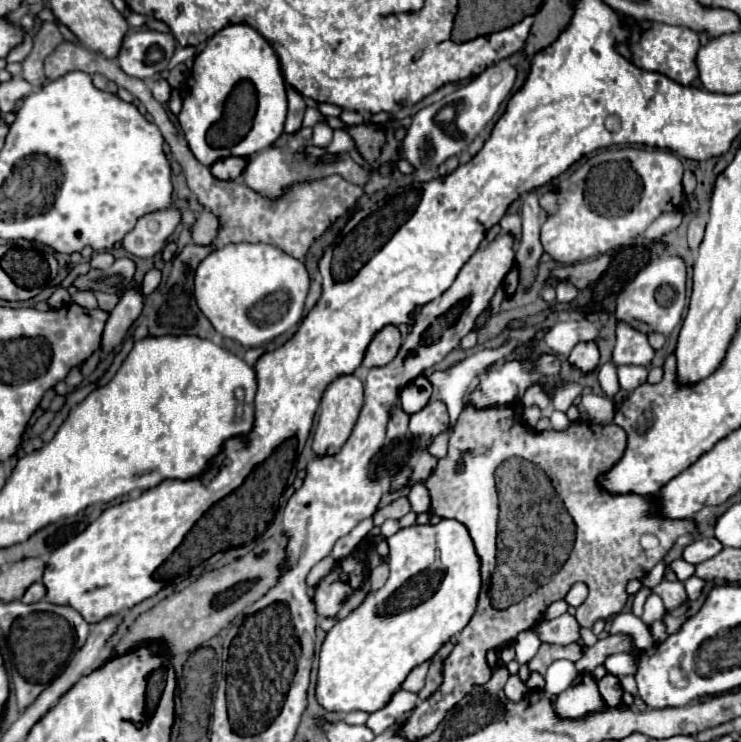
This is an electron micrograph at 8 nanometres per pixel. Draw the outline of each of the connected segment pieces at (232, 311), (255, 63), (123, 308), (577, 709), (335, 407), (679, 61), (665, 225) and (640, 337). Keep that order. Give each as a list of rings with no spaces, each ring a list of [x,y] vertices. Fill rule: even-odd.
[[[230,243],[214,249],[194,273],[194,299],[212,327],[244,347],[260,347],[302,319],[310,277],[302,261],[266,243]]]
[[[228,25],[228,27],[224,27],[220,33],[216,33],[206,43],[204,51],[196,57],[194,67],[192,67],[192,85],[190,85],[188,97],[184,97],[182,113],[178,115],[178,123],[182,125],[182,133],[184,133],[186,141],[188,141],[190,151],[194,153],[194,157],[202,165],[208,165],[208,167],[214,161],[226,159],[230,155],[234,155],[234,157],[250,157],[252,153],[270,147],[280,137],[280,133],[284,131],[284,121],[286,121],[286,87],[284,87],[284,77],[282,77],[282,71],[280,71],[278,57],[274,53],[274,49],[250,25]],[[240,81],[252,83],[254,89],[256,89],[256,93],[258,93],[258,105],[256,105],[256,109],[250,111],[252,117],[246,117],[246,115],[242,117],[242,119],[252,119],[252,121],[250,123],[236,123],[232,119],[230,121],[224,119],[224,127],[226,129],[236,129],[236,133],[232,133],[232,131],[230,133],[220,133],[220,125],[218,123],[220,123],[222,113],[226,109],[226,99],[230,97],[230,93],[234,91],[234,87]]]
[[[128,289],[120,297],[120,303],[110,311],[110,317],[106,321],[106,329],[102,335],[104,349],[110,351],[122,343],[126,331],[142,313],[142,307],[144,307],[144,295],[140,293],[140,289]]]
[[[580,673],[566,691],[562,691],[556,699],[558,717],[580,719],[586,713],[593,713],[607,708],[602,699],[597,681],[590,673]]]
[[[340,375],[326,387],[320,401],[320,417],[318,417],[318,427],[314,431],[314,443],[312,443],[312,449],[316,455],[332,455],[346,443],[358,419],[362,399],[364,399],[364,387],[356,375]]]
[[[642,21],[636,23],[634,29],[630,29],[628,45],[632,53],[632,63],[640,69],[658,71],[680,85],[690,85],[698,77],[694,59],[696,59],[696,51],[700,49],[700,33],[690,31],[690,27],[674,27],[654,21]]]
[[[672,211],[672,213],[660,215],[660,217],[646,229],[644,237],[650,239],[650,241],[652,241],[652,239],[658,239],[658,237],[662,237],[664,233],[676,229],[680,223],[682,223],[682,213],[680,213],[680,211]]]
[[[616,323],[616,347],[614,347],[614,365],[650,365],[654,349],[648,345],[644,333],[634,331],[628,323]]]

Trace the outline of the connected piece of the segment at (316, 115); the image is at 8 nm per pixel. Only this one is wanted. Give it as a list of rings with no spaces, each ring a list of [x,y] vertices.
[[[307,107],[304,112],[302,127],[314,127],[320,122],[325,123],[325,117],[318,110]]]

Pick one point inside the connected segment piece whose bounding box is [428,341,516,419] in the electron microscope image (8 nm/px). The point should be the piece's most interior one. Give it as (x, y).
(450, 385)

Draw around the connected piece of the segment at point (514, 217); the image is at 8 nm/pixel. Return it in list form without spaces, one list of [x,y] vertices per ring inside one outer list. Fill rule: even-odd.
[[[506,214],[500,219],[502,231],[504,231],[504,233],[512,233],[514,239],[516,239],[516,245],[518,245],[518,241],[520,241],[520,233],[522,233],[520,223],[522,223],[522,221],[520,221],[520,215],[518,214]]]

